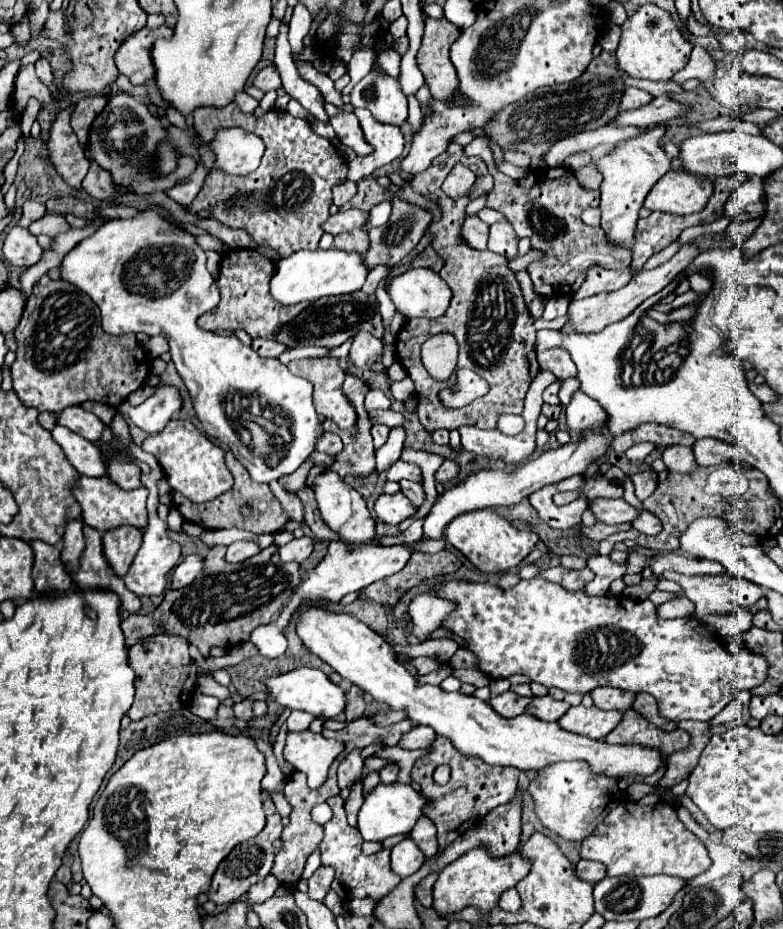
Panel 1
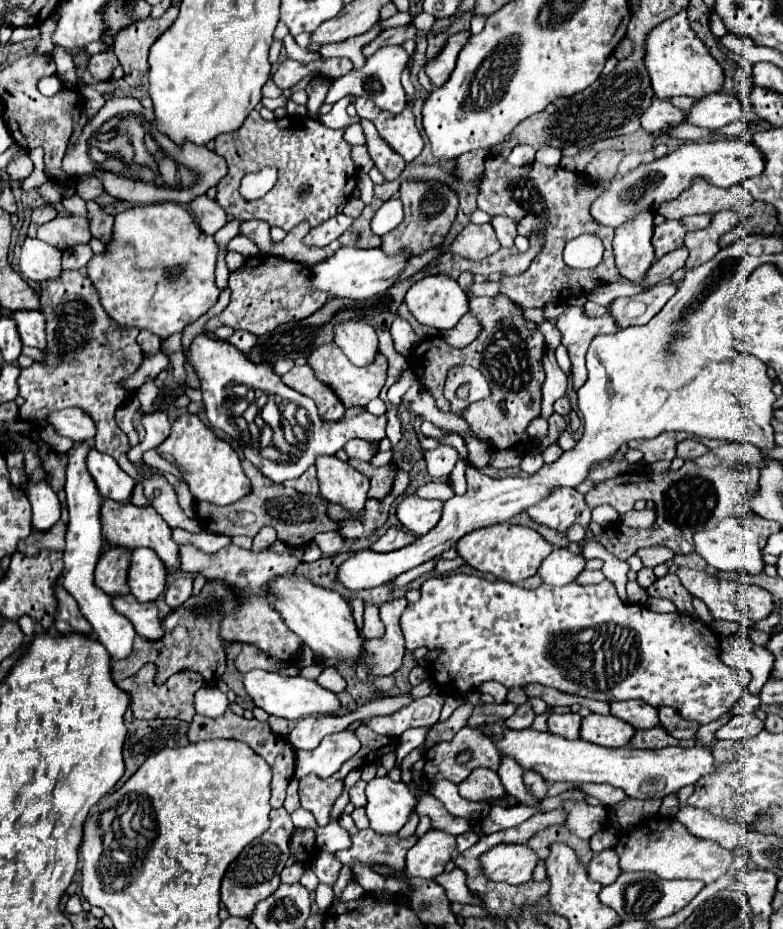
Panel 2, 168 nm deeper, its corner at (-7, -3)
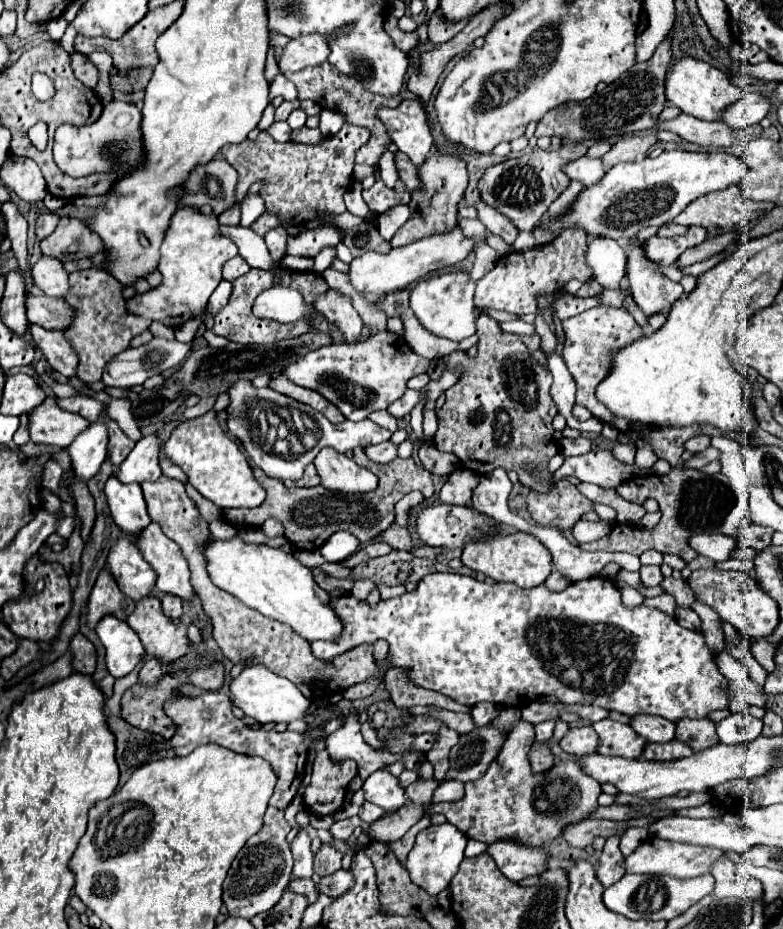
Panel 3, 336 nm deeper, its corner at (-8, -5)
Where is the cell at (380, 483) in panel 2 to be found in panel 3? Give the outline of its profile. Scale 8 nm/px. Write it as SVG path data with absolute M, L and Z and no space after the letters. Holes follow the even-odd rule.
M364 448L354 450L356 462L366 464L368 470L372 470L378 476L378 488L366 494L342 494L342 492L332 492L322 486L314 488L286 488L280 480L266 476L260 468L254 468L256 480L262 484L262 488L268 492L266 500L252 510L224 510L224 520L236 526L262 526L264 520L276 518L284 524L286 528L286 538L292 542L294 548L298 550L318 550L334 532L338 530L348 530L352 532L362 544L372 542L378 538L390 524L394 522L394 506L396 502L412 492L420 490L424 498L432 498L434 494L434 484L432 484L432 474L416 464L414 458L396 458L390 464L376 464L372 462L366 454Z

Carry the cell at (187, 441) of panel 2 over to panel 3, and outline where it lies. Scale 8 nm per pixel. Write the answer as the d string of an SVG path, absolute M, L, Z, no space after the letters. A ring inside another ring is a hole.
M216 410L180 424L164 444L164 450L188 474L188 482L218 508L256 508L266 498L266 490L256 482L246 456L218 424Z

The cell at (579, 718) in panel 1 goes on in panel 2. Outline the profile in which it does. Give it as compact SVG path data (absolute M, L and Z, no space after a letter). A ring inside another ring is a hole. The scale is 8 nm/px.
M589 714L581 720L581 738L599 746L607 748L619 748L629 742L635 728L629 726L629 722L623 722L615 716L603 716L603 714Z

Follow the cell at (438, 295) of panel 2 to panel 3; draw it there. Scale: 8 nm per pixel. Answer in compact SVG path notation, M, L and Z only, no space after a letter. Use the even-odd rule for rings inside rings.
M464 272L436 274L418 282L410 292L410 308L420 324L434 336L460 342L476 334L478 316L474 314L474 280Z

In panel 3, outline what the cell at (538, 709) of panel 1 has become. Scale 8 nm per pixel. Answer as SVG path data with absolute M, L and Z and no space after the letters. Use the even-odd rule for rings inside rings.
M584 726L584 728L570 728L570 732L560 742L560 748L574 756L590 756L598 752L598 744L600 738L594 732L594 728Z

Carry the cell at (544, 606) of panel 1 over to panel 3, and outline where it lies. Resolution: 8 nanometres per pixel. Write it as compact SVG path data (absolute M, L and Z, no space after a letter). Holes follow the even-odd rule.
M434 572L434 574L426 574L418 586L412 592L406 592L404 596L398 598L388 598L388 600L380 600L376 606L368 606L364 600L354 598L352 594L342 594L342 596L332 596L330 598L330 606L336 612L336 616L342 622L342 634L334 640L316 640L310 642L312 654L320 660L332 660L338 654L344 654L350 648L356 648L358 644L370 642L374 644L376 640L386 640L390 644L390 664L392 668L400 668L406 670L406 676L412 684L426 688L426 690L434 690L440 692L444 696L450 696L452 700L460 702L460 704L468 704L468 706L476 706L480 702L492 702L496 706L502 708L524 708L530 702L534 702L540 696L556 696L560 702L564 704L594 704L606 710L616 710L620 714L626 716L638 716L638 714L650 714L650 716L662 716L670 722L678 722L680 718L706 718L712 710L720 710L720 708L728 708L728 692L722 690L722 686L726 684L726 678L718 672L718 666L706 646L704 634L698 630L688 630L682 628L674 616L664 614L658 608L648 608L644 604L634 606L634 608L626 608L622 604L622 596L618 586L614 584L614 580L604 578L604 576L594 576L588 580L580 580L570 584L566 590L562 592L554 592L548 590L546 586L536 586L530 590L518 588L514 584L504 584L504 582L480 582L476 578L470 576L462 576L462 574L442 574L442 572Z

